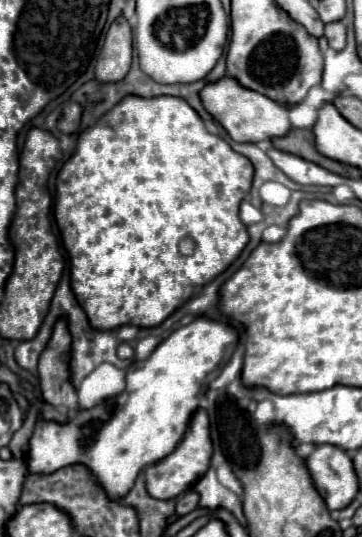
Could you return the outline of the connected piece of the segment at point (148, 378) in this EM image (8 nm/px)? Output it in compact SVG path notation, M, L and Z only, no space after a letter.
M205 317L195 319L161 341L145 361L131 363L131 375L125 377L127 387L123 393L91 409L77 409L67 423L47 421L39 415L29 441L29 473L55 473L55 469L63 469L65 465L83 463L91 469L109 499L117 501L125 497L137 475L145 467L165 459L181 441L209 381L223 371L237 341L239 337L233 327Z

